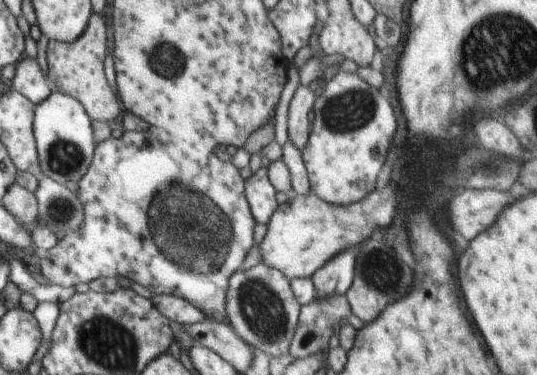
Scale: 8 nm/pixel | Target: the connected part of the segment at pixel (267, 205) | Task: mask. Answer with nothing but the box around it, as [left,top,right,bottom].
[244,168,279,225]

